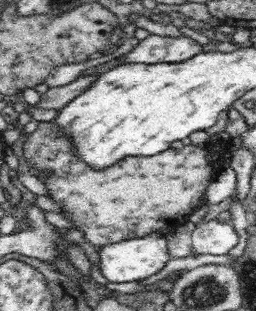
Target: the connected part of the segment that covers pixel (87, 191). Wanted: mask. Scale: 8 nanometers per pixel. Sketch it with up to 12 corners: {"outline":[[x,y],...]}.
{"outline":[[54,122],[23,146],[32,173],[98,252],[163,236],[202,205],[210,142],[95,171]]}

